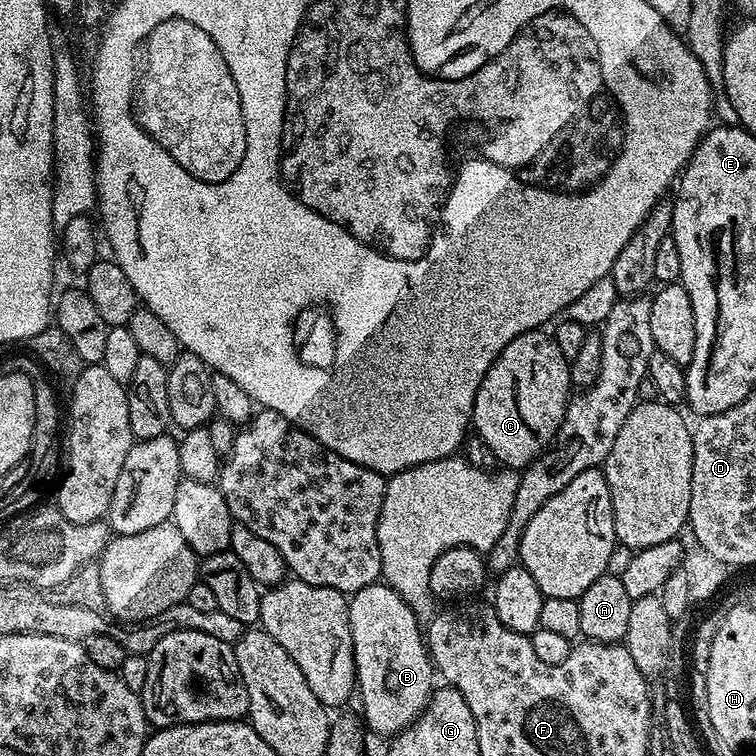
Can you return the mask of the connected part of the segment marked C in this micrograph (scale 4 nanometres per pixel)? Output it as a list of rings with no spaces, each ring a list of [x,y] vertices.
[[[537,330],[518,334],[518,338],[514,338],[514,342],[510,342],[510,346],[502,350],[502,354],[498,354],[490,370],[486,370],[486,378],[482,378],[478,386],[471,427],[508,470],[523,470],[546,451],[556,437],[556,431],[562,426],[562,418],[574,392],[570,362],[564,357],[562,350],[558,350],[555,335],[548,333],[547,336],[546,333],[547,331]]]

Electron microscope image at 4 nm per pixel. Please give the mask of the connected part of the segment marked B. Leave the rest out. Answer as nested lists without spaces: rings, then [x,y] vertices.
[[[377,582],[366,586],[362,590],[358,590],[348,601],[348,609],[350,610],[350,630],[352,631],[352,637],[354,638],[354,658],[356,659],[356,682],[358,685],[358,700],[364,703],[364,714],[362,713],[362,720],[369,729],[373,728],[380,736],[386,736],[386,738],[392,738],[397,733],[411,727],[413,723],[424,712],[424,708],[427,706],[429,700],[432,697],[434,691],[434,684],[432,684],[432,676],[434,680],[434,665],[432,663],[431,656],[428,655],[428,646],[425,637],[422,635],[421,621],[417,620],[416,615],[410,610],[410,606],[406,606],[406,602],[394,589],[388,587],[383,582]]]

